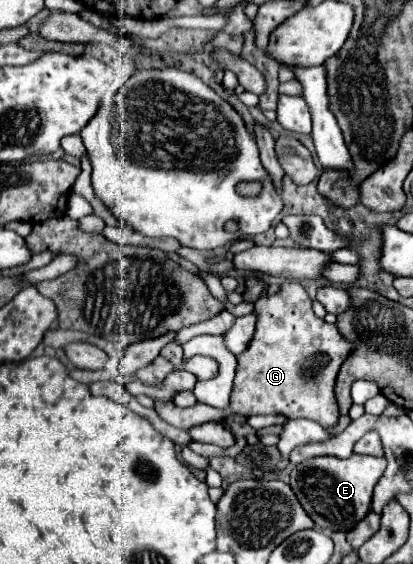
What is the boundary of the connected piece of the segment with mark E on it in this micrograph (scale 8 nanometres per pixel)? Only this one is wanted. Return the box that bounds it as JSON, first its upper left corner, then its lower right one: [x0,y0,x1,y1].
[290,454,387,532]

